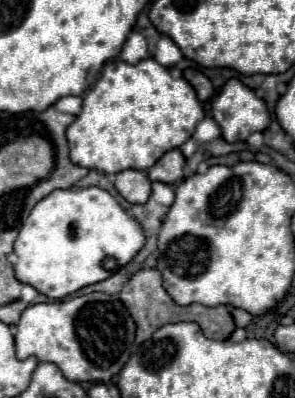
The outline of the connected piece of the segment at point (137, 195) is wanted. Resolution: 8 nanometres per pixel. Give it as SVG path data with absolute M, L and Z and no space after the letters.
M126 169L114 175L116 191L130 203L146 203L152 193L152 183L144 171Z

